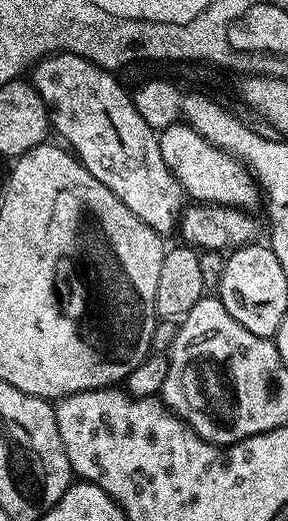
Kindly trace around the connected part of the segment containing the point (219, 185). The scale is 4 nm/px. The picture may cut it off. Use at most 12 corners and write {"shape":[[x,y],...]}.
{"shape":[[185,123],[160,155],[195,202],[250,211],[260,185],[237,156]]}

